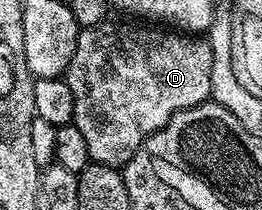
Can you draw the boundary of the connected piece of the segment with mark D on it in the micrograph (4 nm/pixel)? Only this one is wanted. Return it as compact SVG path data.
M106 21L96 27L80 28L73 56L63 76L71 89L71 97L75 99L72 126L83 133L90 160L118 169L124 168L131 157L135 157L141 142L161 128L171 116L206 102L211 87L211 51L204 38L173 29L137 26L141 27L124 27L121 23Z

